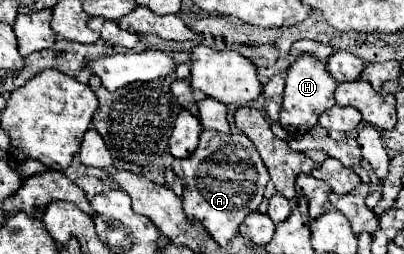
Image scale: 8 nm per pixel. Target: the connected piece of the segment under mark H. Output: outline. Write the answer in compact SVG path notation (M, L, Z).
M300 56L296 58L296 62L288 68L288 76L286 76L286 88L284 88L284 102L282 102L282 110L280 110L280 126L292 136L292 138L300 138L304 136L312 126L316 126L318 116L326 110L330 110L336 102L332 98L336 88L334 78L328 74L326 66L322 62L318 62L312 56Z

